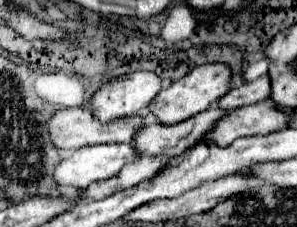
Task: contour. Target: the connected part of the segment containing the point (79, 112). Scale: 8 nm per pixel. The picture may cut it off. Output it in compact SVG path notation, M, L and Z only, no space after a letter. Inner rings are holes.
M91 106L81 108L67 108L59 110L49 120L49 134L57 148L61 150L75 150L83 146L95 146L95 144L111 144L111 142L131 142L131 136L139 126L143 126L143 116L127 116L127 118L115 118L115 122L99 122L95 114L91 114Z

